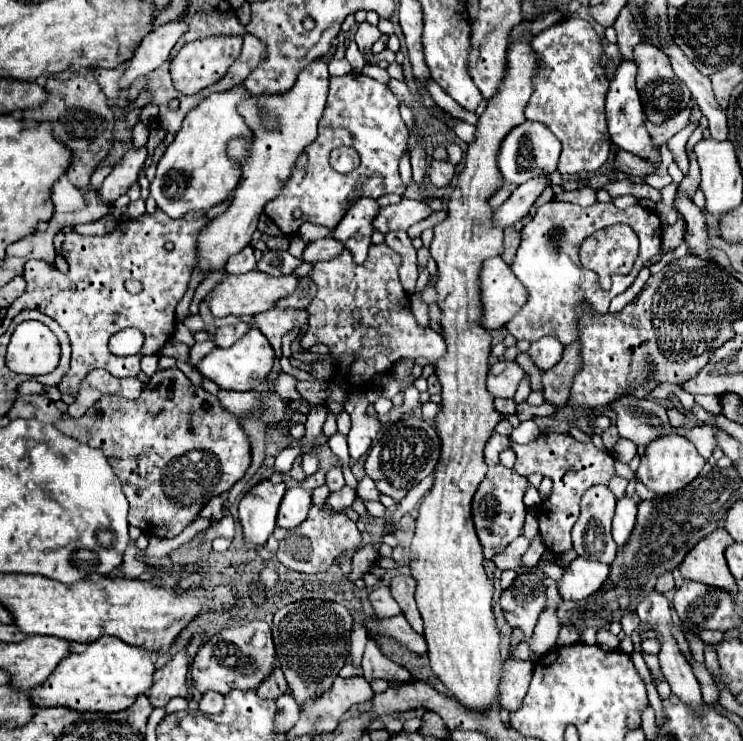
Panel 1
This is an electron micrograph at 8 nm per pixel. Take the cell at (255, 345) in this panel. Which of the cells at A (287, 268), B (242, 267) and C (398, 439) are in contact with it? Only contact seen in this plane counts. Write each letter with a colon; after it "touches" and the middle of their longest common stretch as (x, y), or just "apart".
A: apart
B: apart
C: apart

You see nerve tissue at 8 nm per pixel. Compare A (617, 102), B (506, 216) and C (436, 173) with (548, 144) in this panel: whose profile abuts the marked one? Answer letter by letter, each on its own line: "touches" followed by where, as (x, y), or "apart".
A: apart
B: touches (533, 178)
C: apart

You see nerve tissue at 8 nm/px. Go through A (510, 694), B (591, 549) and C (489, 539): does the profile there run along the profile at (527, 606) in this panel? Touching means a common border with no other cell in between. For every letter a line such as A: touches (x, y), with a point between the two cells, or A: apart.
A: touches (521, 658)
B: apart
C: apart

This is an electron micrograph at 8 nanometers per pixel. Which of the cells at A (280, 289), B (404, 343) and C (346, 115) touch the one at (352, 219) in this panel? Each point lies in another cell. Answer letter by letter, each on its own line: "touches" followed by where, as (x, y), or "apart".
A: apart
B: touches (352, 256)
C: touches (351, 206)

